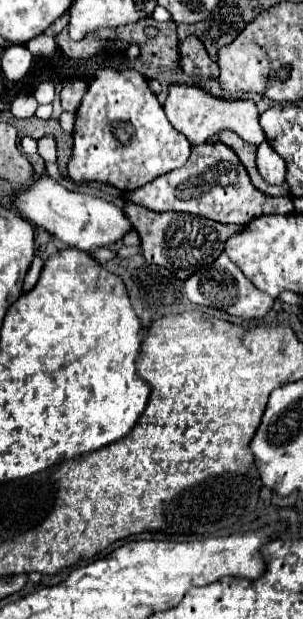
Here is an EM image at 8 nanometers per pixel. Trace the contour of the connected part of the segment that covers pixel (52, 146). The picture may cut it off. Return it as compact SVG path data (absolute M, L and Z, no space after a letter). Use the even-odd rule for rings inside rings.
M52 137L38 139L38 155L44 161L56 161L56 143L54 143Z

